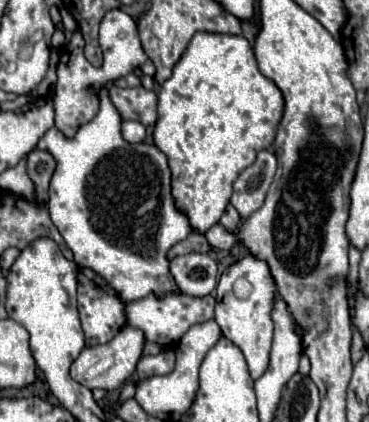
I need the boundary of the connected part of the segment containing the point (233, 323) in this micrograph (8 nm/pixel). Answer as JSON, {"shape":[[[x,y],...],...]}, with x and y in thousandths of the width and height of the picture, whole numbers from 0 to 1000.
{"shape":[[[667,602],[661,611],[623,626],[602,645],[585,692],[596,692],[585,711],[585,763],[607,801],[634,810],[656,829],[678,872],[678,891],[694,900],[726,872],[726,844],[732,844],[737,787],[743,787],[737,730],[748,706],[748,673],[732,649],[732,635],[715,616],[694,611],[688,602]]]}

